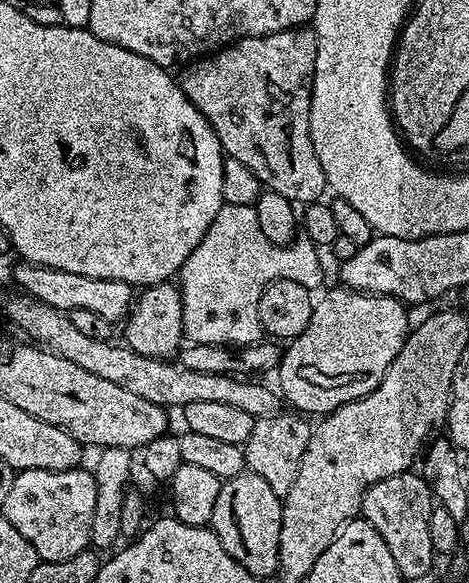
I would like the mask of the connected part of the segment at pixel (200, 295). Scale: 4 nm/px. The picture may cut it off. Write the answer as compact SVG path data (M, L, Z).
M222 205L211 228L207 228L203 240L179 271L185 338L193 344L226 348L260 343L263 331L259 320L259 296L263 296L269 282L280 278L316 288L325 278L317 254L320 254L318 247L304 236L297 236L291 244L283 246L267 240L267 236L259 232L259 220L255 220L252 206Z

